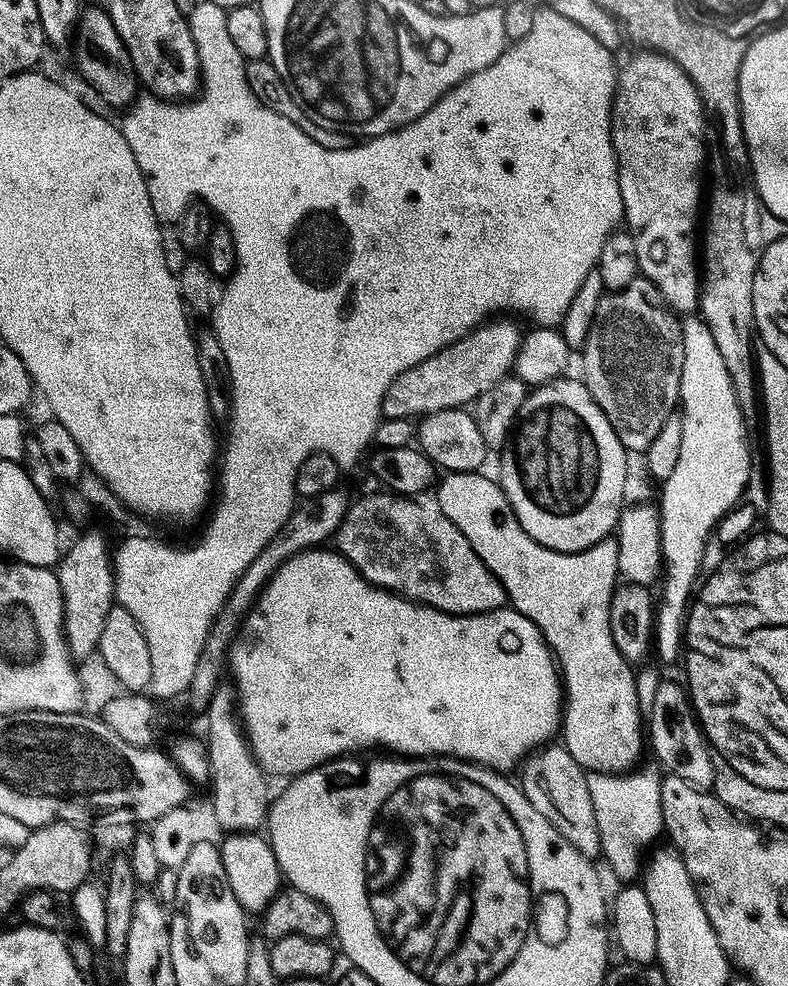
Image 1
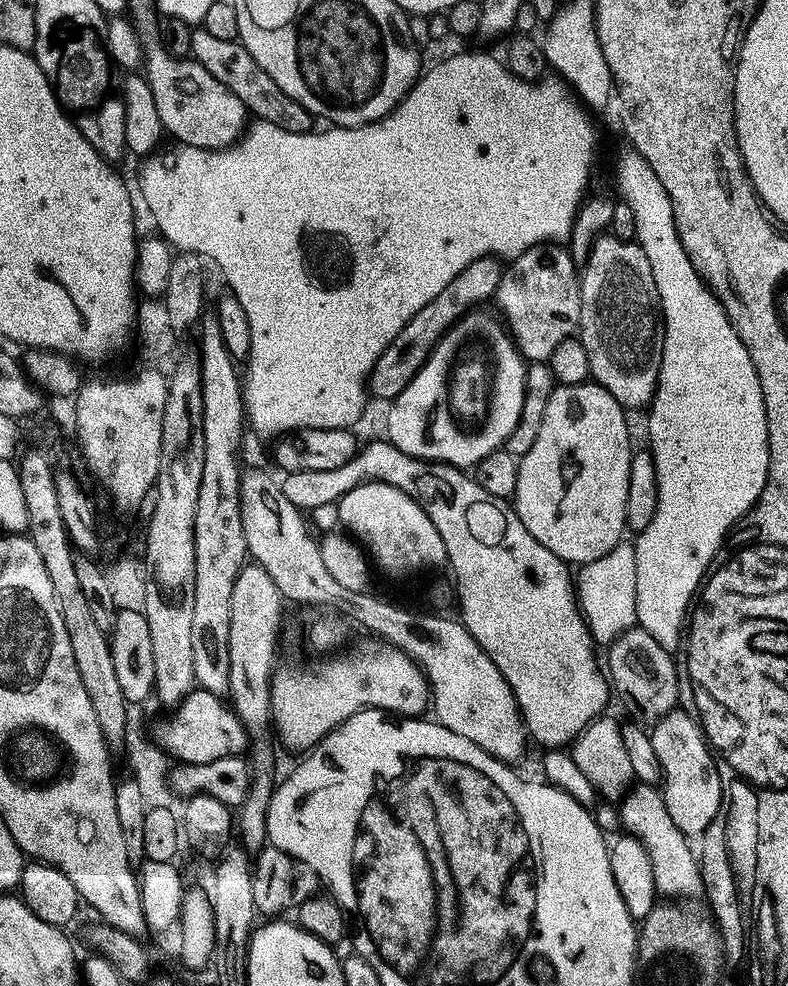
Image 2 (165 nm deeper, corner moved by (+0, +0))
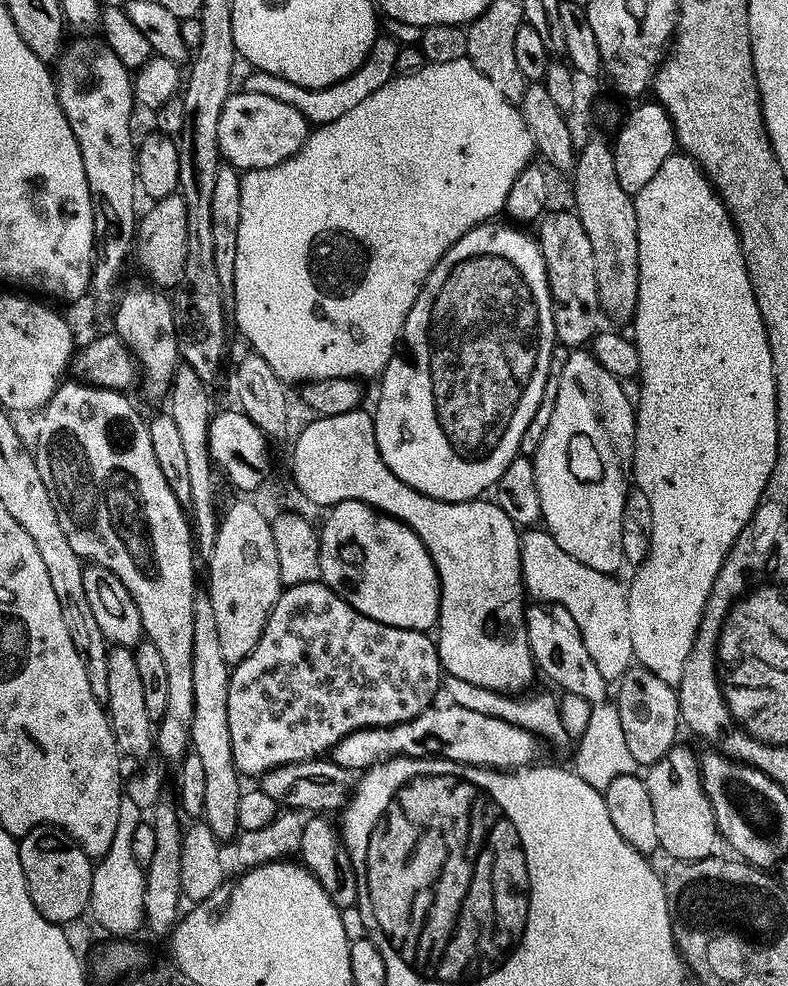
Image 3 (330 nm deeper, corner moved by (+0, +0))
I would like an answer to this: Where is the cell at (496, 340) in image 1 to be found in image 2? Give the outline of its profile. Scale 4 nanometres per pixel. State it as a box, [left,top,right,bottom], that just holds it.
[494,242,582,363]

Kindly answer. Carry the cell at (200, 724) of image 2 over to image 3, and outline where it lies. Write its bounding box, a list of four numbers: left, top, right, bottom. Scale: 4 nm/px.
[330,703,540,774]

